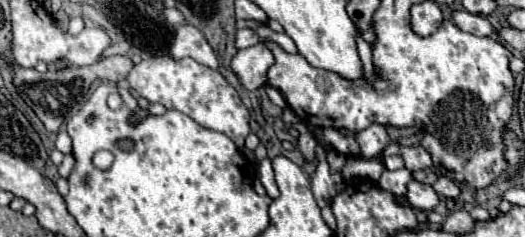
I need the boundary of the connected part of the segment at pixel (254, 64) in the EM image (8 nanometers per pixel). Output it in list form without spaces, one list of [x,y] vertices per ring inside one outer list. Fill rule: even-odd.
[[[256,44],[252,48],[238,50],[232,60],[230,68],[242,82],[246,90],[256,90],[258,86],[266,84],[266,70],[274,64],[274,56],[264,44]]]

